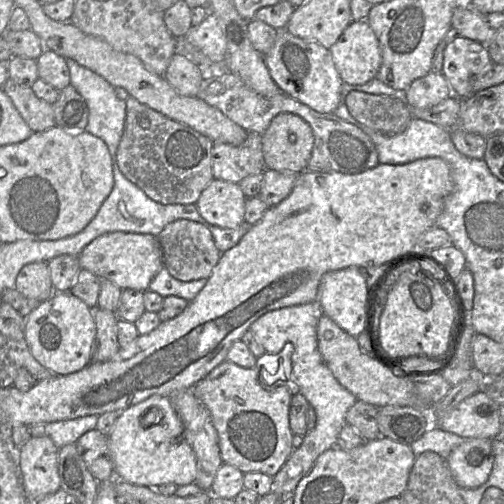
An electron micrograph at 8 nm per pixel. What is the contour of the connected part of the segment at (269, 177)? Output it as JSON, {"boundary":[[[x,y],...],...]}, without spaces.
{"boundary":[[[265,170],[258,198],[268,207],[282,202],[292,191],[298,175],[290,172]]]}

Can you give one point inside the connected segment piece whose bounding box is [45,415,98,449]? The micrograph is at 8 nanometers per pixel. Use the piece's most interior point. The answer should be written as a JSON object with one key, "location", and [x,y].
{"location":[64,432]}

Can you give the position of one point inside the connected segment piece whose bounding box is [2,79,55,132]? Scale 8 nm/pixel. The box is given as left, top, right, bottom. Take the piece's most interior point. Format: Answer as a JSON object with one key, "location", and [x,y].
{"location":[38,114]}

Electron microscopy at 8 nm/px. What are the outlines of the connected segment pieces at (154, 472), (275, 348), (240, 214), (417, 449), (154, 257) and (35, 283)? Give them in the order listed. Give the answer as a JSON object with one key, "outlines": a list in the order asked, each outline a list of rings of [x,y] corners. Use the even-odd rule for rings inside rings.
{"outlines":[[[[152,395],[119,413],[108,434],[108,446],[114,465],[115,477],[128,483],[156,488],[162,484],[174,483],[177,486],[194,483],[197,463],[194,451],[187,441],[183,424],[167,396]]],[[[312,301],[269,311],[249,327],[266,353],[278,354],[284,348],[291,349],[294,380],[300,393],[316,413],[315,427],[306,432],[301,446],[292,451],[281,469],[273,476],[272,491],[282,495],[291,496],[299,481],[312,469],[318,456],[336,446],[338,435],[346,424],[347,411],[357,401],[356,397],[337,381],[318,350],[317,324],[322,314],[319,303]]],[[[213,179],[195,203],[200,216],[209,224],[235,229],[245,223],[245,201],[238,184]]],[[[432,425],[420,438],[410,444],[415,457],[425,451],[432,451],[442,458],[448,458],[451,451],[462,444],[464,438]]],[[[112,232],[96,238],[82,250],[78,260],[81,269],[95,274],[100,279],[111,281],[122,290],[148,290],[152,279],[164,267],[157,237],[127,232]]],[[[47,262],[28,263],[16,278],[16,289],[25,297],[43,302],[54,293]]]]}

